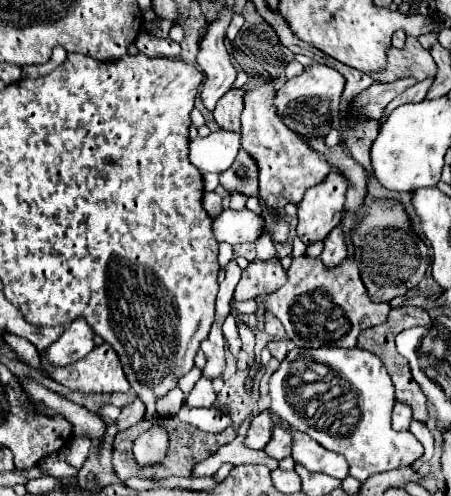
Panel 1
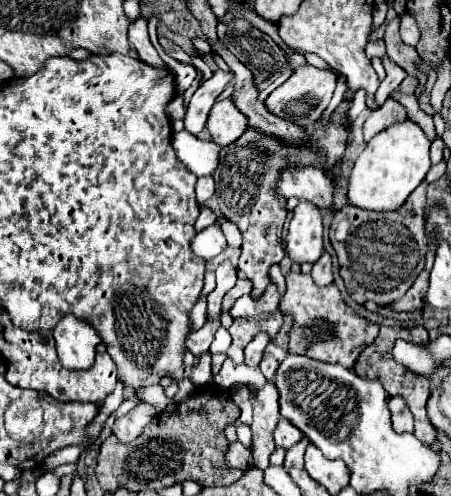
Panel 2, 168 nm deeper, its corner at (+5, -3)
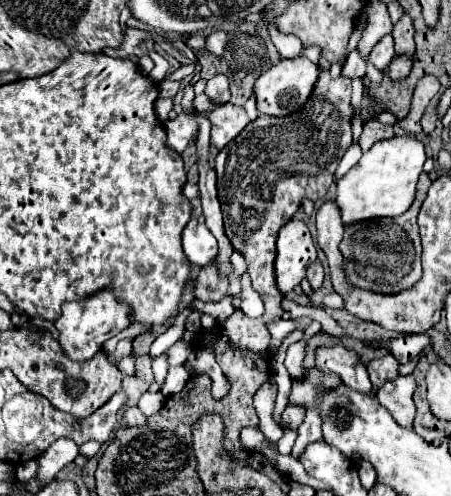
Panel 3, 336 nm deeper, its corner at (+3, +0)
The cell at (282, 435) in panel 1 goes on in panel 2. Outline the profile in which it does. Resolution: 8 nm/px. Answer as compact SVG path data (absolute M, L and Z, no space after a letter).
M279 420L279 424L277 424L277 428L275 428L275 444L279 446L279 448L291 448L291 446L295 446L301 438L303 438L303 434L299 432L299 428L295 428L291 422L287 422L287 420Z

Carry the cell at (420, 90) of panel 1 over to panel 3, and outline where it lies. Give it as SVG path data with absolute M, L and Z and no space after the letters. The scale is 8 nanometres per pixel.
M369 121L363 125L363 133L359 137L359 147L365 153L367 149L371 149L373 143L383 141L383 139L391 139L391 137L393 137L391 125L381 125L379 121Z

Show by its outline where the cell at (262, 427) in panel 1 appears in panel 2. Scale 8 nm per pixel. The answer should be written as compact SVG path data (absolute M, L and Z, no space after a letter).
M269 380L265 384L265 390L261 390L253 402L253 422L251 422L251 432L253 432L253 442L251 442L251 452L255 466L265 470L269 466L269 456L275 450L273 442L273 430L279 422L279 392Z

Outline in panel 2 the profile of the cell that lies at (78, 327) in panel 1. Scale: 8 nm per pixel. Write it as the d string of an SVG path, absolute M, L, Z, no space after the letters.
M67 314L55 328L59 362L67 370L87 370L95 360L95 346L101 342L89 322Z

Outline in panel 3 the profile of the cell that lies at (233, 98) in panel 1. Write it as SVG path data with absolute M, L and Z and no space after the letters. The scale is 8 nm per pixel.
M225 103L221 107L215 107L209 113L211 121L211 145L217 149L223 149L229 141L233 141L249 123L249 117L243 107Z

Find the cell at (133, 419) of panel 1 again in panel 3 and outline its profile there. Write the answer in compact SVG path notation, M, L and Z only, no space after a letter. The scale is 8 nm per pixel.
M129 407L123 415L123 425L125 427L140 427L145 425L145 421L147 421L147 417L139 411L139 407Z

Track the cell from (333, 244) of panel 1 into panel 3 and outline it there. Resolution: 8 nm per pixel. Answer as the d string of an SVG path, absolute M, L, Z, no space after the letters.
M313 261L309 267L307 267L307 281L311 283L313 291L317 291L323 283L323 267L319 261Z

